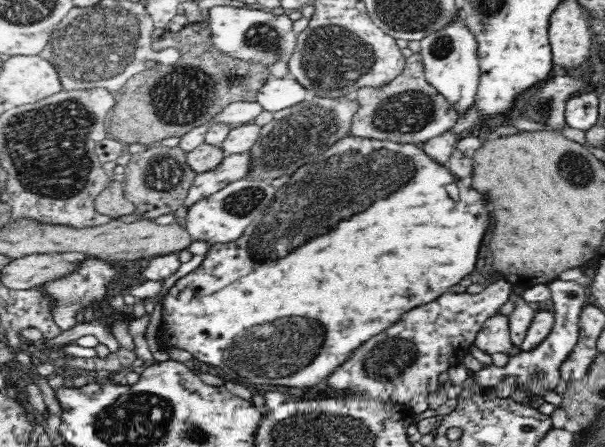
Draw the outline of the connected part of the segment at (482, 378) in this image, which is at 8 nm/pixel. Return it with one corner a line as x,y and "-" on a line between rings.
559,278
551,281
547,284
550,290
550,298
553,303
554,311
554,326
550,336
543,342
538,348
531,350
530,352
522,352
521,355
511,357
508,364
505,364
503,368
497,368
497,366
491,365
478,372
472,372
469,376
469,380
463,384
463,386
451,385
449,390
449,398
445,397
439,399
435,393
431,393
428,396
428,408
436,410
439,406
444,404
448,399
457,399
464,386
478,386
493,387
499,385
503,378
506,376
516,376
517,384
523,384
529,387
529,395
534,399
545,399
546,396
552,395
559,384
558,368
563,364
563,360
567,360
567,356
575,349
578,344
579,337
579,318
580,312
583,310
587,299
585,298
585,283
578,282
565,282

